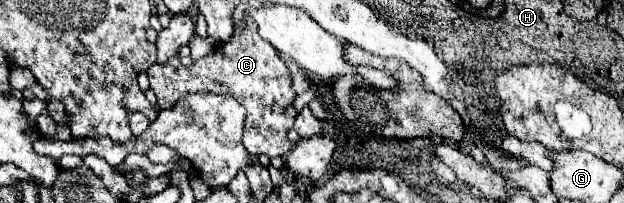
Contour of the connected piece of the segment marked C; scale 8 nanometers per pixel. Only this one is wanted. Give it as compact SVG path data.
M246 17L246 29L234 29L228 43L216 45L210 55L194 61L192 67L183 66L178 57L174 57L166 63L154 63L148 69L148 79L160 109L170 109L178 99L196 91L234 97L246 107L244 147L254 155L284 157L292 149L292 143L286 137L296 117L296 109L292 107L296 93L290 87L290 71L276 49L258 35L258 25L250 17Z

